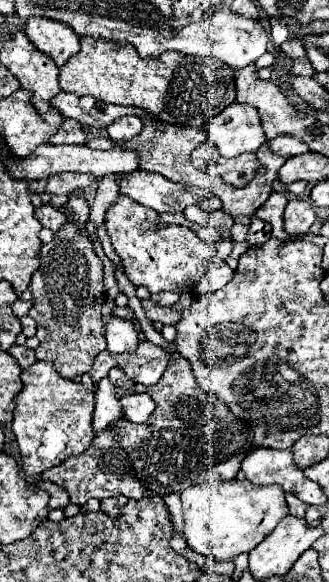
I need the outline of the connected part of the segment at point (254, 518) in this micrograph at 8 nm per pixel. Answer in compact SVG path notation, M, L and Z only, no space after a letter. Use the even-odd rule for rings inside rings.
M245 478L195 484L181 492L181 500L189 548L215 562L251 552L289 514L285 492L279 486L257 486Z

